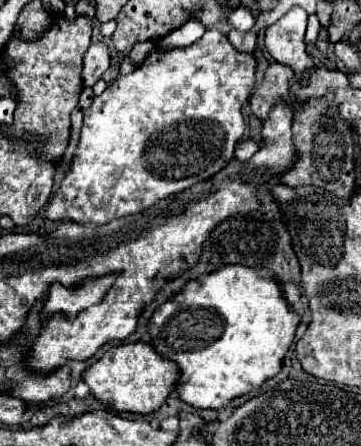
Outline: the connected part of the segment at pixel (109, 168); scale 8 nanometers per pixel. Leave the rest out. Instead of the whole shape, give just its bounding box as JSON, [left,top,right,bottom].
[45,29,255,223]

